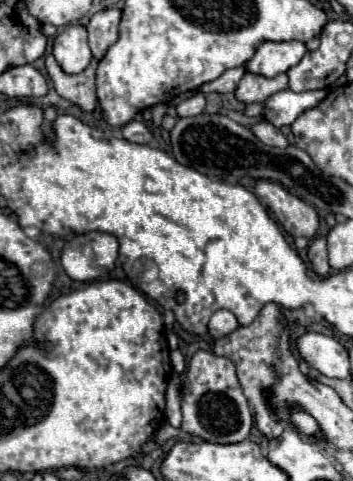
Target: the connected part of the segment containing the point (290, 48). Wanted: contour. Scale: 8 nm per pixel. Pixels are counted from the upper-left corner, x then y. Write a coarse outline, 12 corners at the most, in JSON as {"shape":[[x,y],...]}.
{"shape":[[298,40],[264,42],[248,72],[272,78],[306,54]]}

